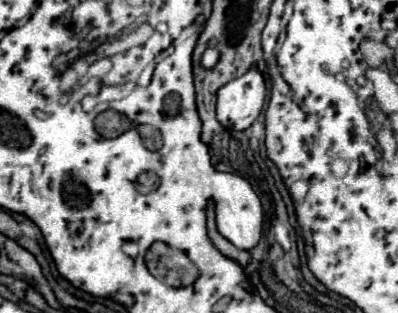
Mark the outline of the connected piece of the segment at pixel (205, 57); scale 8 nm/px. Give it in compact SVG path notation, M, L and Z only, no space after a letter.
M208 42L208 48L206 48L206 52L202 54L202 68L206 68L206 70L213 69L216 64L218 64L218 58L220 58L220 52L218 52L218 48L216 48L216 44L212 44L212 42Z

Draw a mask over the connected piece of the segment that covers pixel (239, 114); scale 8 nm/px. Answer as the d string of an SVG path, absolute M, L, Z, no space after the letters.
M252 68L242 78L224 84L216 96L216 118L220 124L224 124L228 130L246 130L262 112L266 100L266 84L262 74Z

